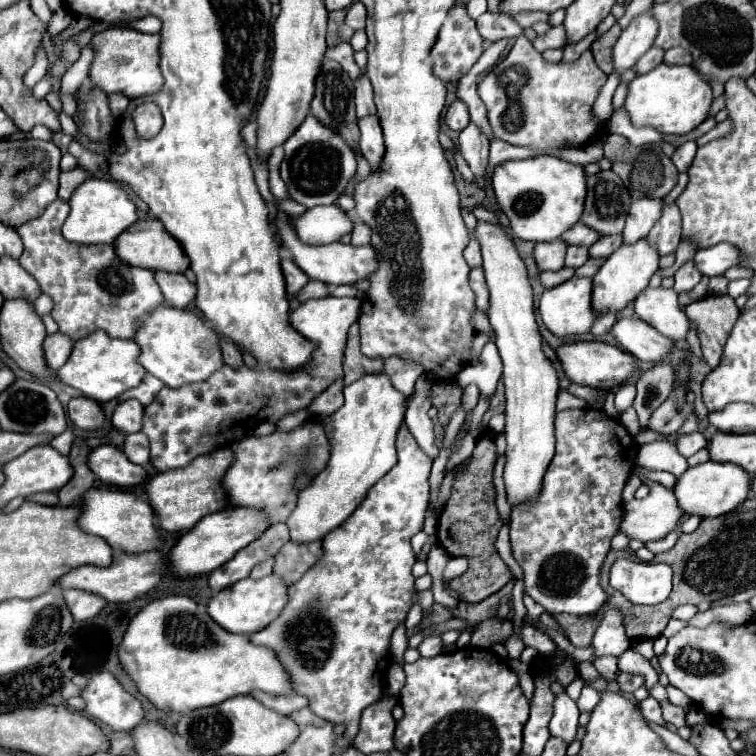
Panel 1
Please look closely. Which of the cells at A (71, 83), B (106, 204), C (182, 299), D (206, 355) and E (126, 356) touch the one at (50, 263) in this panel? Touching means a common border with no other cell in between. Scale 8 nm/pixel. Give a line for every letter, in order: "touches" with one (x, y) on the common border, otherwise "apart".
A: apart
B: touches (77, 242)
C: touches (159, 287)
D: touches (145, 317)
E: touches (104, 332)

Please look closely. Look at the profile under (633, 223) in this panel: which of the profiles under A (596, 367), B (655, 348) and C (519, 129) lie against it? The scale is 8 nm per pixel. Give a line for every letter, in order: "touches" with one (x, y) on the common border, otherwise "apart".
A: apart
B: apart
C: apart

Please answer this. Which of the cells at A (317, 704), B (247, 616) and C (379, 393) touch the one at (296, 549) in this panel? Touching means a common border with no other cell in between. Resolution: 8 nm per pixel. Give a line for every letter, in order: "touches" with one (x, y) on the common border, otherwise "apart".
A: touches (312, 565)
B: touches (281, 579)
C: touches (304, 542)

